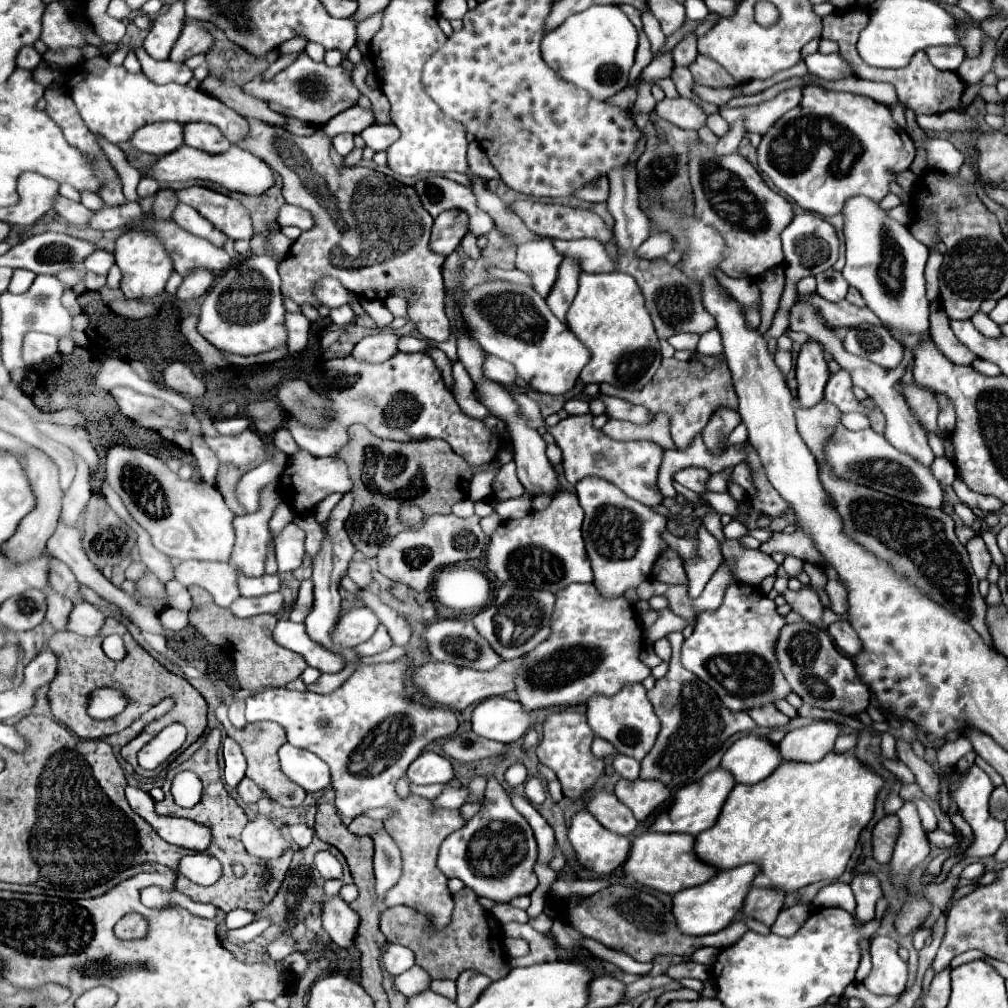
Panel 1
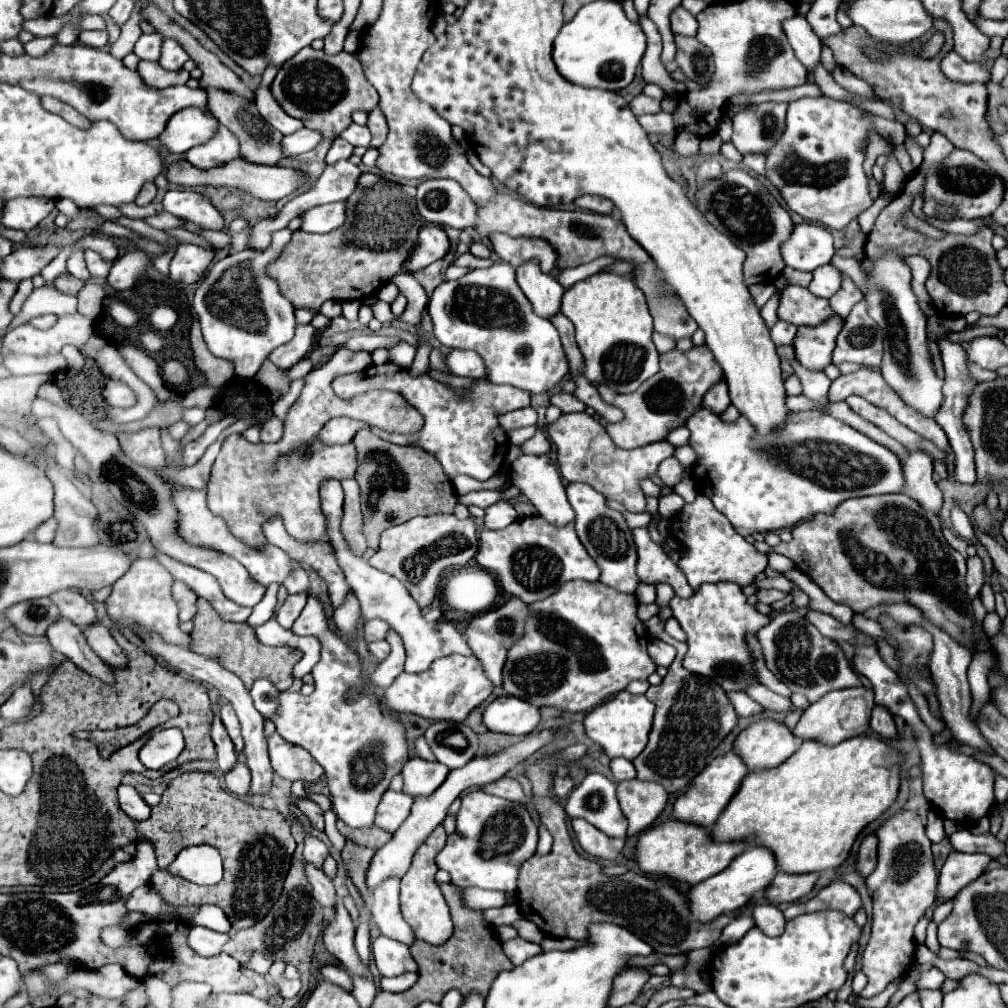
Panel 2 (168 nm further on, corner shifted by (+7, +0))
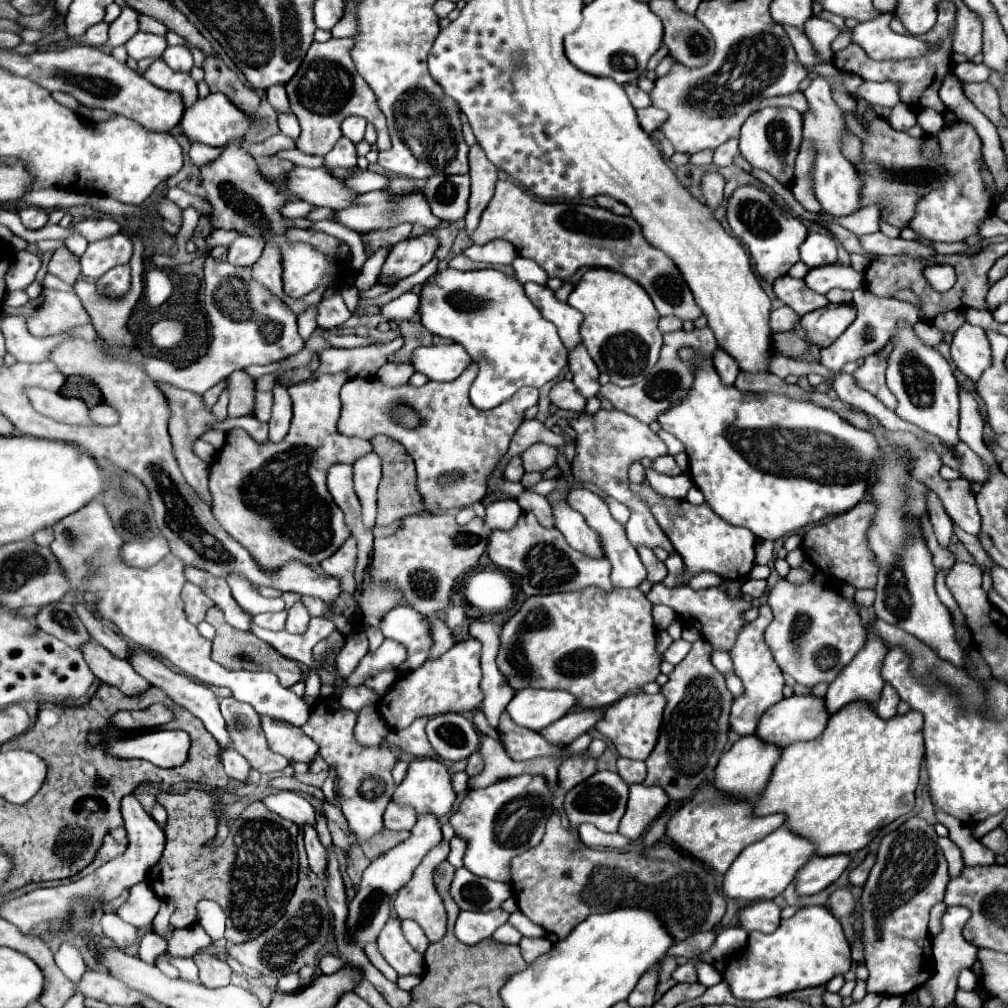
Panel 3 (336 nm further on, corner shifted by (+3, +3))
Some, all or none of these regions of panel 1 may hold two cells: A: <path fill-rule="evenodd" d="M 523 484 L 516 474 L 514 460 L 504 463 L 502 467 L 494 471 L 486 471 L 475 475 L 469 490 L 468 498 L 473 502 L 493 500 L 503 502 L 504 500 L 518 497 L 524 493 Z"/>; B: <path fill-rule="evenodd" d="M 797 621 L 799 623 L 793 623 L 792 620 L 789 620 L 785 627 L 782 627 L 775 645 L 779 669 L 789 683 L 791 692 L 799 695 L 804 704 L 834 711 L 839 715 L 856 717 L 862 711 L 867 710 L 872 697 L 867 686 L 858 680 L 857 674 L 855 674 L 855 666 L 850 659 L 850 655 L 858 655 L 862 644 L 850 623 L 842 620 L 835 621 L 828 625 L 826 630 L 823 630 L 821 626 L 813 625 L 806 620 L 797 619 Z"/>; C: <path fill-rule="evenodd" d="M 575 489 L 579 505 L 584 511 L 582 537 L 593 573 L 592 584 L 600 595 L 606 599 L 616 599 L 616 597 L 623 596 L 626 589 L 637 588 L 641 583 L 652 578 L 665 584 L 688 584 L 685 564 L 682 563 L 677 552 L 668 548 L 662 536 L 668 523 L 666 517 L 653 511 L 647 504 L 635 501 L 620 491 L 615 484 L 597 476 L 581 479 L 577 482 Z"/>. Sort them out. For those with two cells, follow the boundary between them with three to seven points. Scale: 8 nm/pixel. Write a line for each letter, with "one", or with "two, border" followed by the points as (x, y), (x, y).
A: two, border (498, 469), (492, 478), (489, 498)
B: two, border (826, 630), (834, 644), (849, 656)
C: two, border (667, 547), (656, 559), (652, 567), (651, 573), (653, 577)

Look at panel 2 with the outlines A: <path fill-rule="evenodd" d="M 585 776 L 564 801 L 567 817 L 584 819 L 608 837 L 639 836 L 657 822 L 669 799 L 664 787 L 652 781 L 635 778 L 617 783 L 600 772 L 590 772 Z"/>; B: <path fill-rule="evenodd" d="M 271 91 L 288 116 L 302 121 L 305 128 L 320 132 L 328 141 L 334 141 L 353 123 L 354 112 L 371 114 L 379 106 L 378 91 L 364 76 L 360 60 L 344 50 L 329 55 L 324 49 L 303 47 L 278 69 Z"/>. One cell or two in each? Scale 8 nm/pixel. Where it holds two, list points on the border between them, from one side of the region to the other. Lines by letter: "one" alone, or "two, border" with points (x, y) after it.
A: two, border (617, 783), (616, 797), (620, 810), (626, 819), (627, 835)
B: one

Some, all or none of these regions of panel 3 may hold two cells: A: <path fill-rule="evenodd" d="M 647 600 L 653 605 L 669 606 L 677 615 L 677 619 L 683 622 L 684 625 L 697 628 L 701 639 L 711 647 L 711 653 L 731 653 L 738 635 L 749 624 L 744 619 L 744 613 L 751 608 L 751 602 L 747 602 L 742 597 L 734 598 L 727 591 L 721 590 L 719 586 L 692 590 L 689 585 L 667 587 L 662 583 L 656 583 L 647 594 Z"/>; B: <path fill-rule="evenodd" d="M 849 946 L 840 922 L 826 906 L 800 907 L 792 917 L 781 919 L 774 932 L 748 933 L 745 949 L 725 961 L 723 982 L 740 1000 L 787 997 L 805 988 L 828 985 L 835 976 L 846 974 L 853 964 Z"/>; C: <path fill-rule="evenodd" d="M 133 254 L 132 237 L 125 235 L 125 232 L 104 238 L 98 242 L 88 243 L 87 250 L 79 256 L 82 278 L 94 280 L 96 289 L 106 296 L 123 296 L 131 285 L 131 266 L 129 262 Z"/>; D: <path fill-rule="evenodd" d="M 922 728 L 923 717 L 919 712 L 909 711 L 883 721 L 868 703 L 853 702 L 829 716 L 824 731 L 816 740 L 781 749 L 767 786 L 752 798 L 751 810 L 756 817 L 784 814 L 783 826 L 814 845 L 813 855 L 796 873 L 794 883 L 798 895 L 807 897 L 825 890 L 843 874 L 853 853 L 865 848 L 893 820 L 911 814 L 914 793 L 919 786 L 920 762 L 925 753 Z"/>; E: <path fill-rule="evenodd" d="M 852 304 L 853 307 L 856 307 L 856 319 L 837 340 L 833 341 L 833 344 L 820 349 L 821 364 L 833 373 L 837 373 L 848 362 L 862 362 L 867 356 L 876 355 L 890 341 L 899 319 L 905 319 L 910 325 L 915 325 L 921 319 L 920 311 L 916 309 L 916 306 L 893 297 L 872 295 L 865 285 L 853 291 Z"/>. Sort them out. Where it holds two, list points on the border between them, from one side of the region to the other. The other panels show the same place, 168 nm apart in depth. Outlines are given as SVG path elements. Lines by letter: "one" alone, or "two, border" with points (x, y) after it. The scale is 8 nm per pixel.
A: one
B: one
C: two, border (128, 264), (123, 263), (111, 267), (94, 280)
D: two, border (813, 855), (825, 856), (845, 853), (851, 856)
E: one

